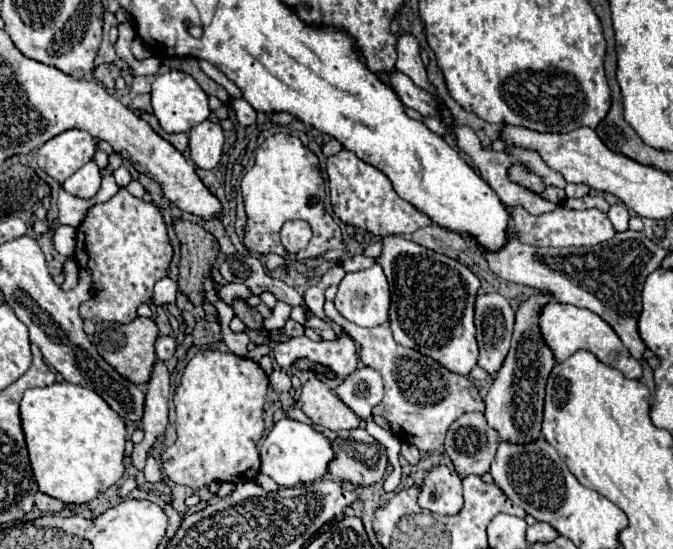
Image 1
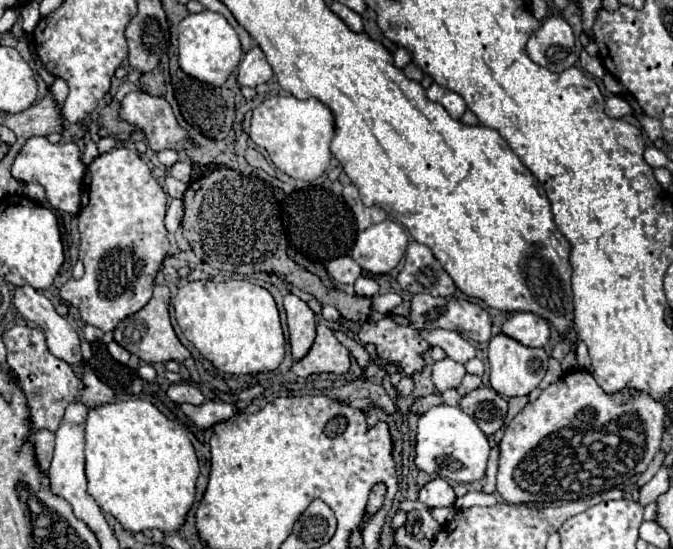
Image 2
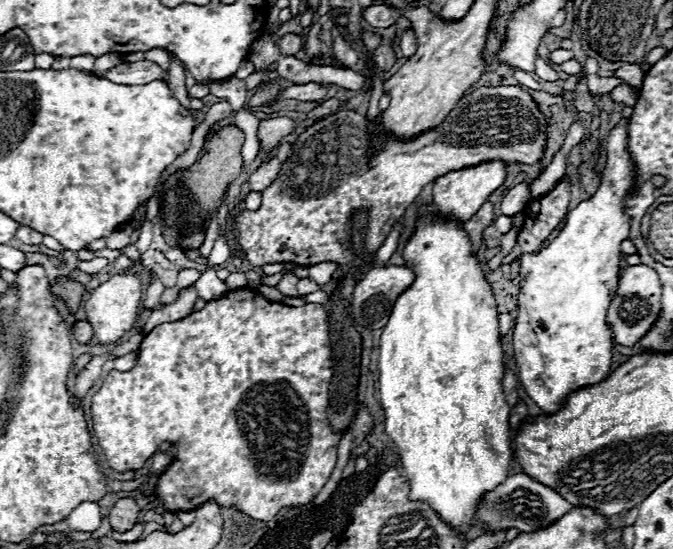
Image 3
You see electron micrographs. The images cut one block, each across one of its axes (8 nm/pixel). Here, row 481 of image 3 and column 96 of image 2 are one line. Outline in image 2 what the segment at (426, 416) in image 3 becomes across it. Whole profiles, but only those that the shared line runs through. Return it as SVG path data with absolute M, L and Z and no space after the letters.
M134 398L133 400L122 400L122 402L108 402L102 406L96 406L88 412L86 416L86 478L88 478L88 494L96 500L96 504L102 508L102 512L112 514L124 530L128 532L142 532L146 528L158 528L162 532L176 532L186 518L186 512L190 510L192 502L194 502L194 486L196 486L196 478L198 478L198 458L196 452L192 448L192 442L188 440L185 428L180 425L176 420L167 418L150 402Z

